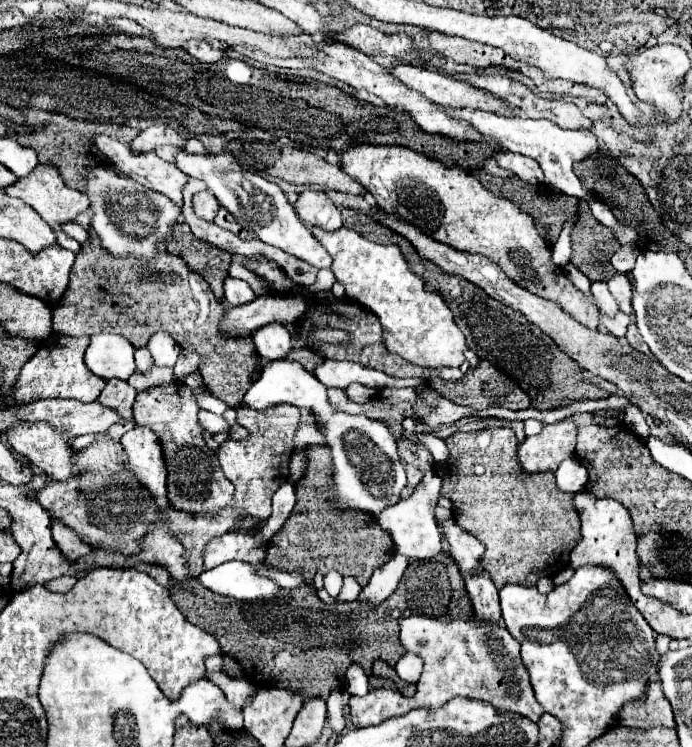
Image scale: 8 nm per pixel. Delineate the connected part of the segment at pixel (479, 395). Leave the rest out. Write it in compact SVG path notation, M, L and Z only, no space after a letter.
M480 360L480 364L476 368L470 368L464 374L464 378L458 382L446 382L440 378L432 378L430 386L436 388L440 394L444 394L454 404L468 406L472 410L486 410L490 406L502 406L508 410L522 410L522 408L528 408L528 404L530 404L530 396L518 384L512 384L512 380L508 380L488 360Z

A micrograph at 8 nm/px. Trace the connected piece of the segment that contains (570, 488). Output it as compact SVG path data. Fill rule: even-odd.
M576 458L564 460L556 470L556 486L564 492L572 494L580 492L586 488L586 482L588 482L588 472Z

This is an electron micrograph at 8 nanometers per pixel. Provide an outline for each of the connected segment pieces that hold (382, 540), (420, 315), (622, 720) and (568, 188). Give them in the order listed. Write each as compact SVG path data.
M314 444L314 450L306 452L306 474L296 482L298 500L292 516L270 540L264 564L282 572L300 570L308 580L312 580L316 572L324 570L320 568L320 562L328 562L328 572L338 570L342 576L360 578L358 584L366 586L372 572L388 562L394 554L392 538L376 524L376 518L352 510L346 512L342 508L334 508L326 500L326 488L328 484L332 484L330 476L330 450L326 446Z
M312 228L312 234L334 258L332 272L344 286L346 296L380 318L382 338L388 352L426 368L458 368L466 360L466 336L456 326L450 308L440 294L424 290L422 278L410 272L400 248L370 242L348 228L340 228L338 232Z
M658 678L646 684L644 698L624 704L624 708L618 714L618 724L646 730L654 726L666 726L666 728L676 726L670 702L664 698Z
M444 108L444 112L454 114L462 120L468 120L478 132L490 134L496 140L500 140L506 150L534 158L540 164L542 172L546 174L546 186L550 186L554 192L560 192L560 194L576 196L576 182L568 182L566 176L570 174L574 162L586 160L588 156L594 156L600 152L600 142L590 130L588 132L564 130L558 124L544 118L542 120L530 120L530 118L518 118L518 116L502 118L502 116L482 112L482 110L472 110L472 108Z

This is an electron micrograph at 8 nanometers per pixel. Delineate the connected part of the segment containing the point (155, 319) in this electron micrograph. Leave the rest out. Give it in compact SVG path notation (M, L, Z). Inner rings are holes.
M90 232L90 240L76 254L64 298L52 306L52 328L68 336L114 332L126 336L136 348L144 346L158 328L166 328L182 348L194 348L202 354L200 374L210 392L222 402L238 406L244 392L258 378L256 368L260 368L260 360L256 358L252 338L222 340L216 330L222 314L224 306L204 278L190 272L178 256L160 252L152 264L136 264L132 258L118 260L108 256Z

